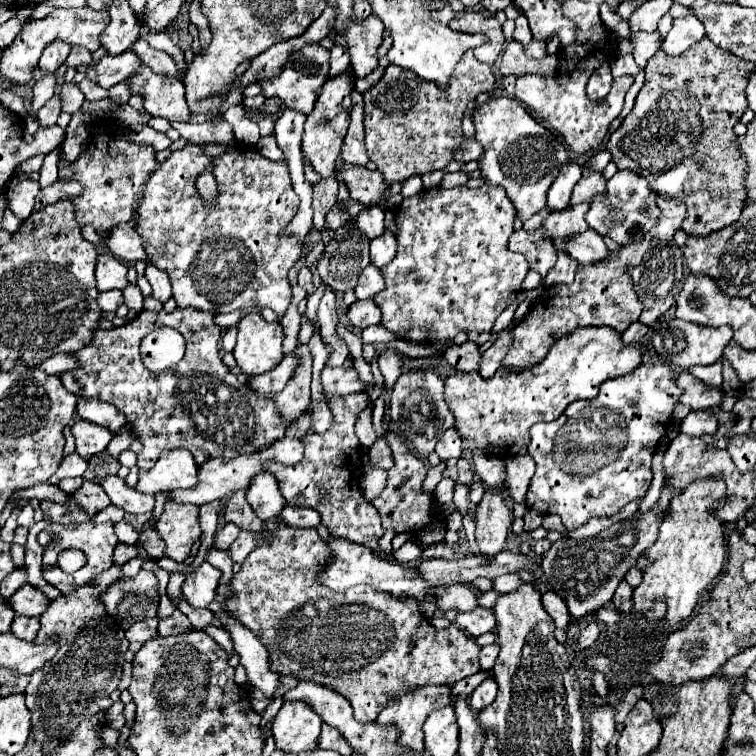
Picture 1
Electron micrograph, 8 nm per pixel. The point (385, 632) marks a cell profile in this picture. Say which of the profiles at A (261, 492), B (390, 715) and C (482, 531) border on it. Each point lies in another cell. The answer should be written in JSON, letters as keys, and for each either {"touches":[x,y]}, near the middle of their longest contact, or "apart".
{"A":{"touches":[255,512]},"B":{"touches":[407,690]},"C":"apart"}

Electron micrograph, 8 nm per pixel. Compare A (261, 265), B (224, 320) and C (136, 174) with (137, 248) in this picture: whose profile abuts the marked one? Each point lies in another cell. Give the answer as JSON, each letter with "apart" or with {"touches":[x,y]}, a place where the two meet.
{"A":{"touches":[141,239]},"B":"apart","C":{"touches":[116,225]}}

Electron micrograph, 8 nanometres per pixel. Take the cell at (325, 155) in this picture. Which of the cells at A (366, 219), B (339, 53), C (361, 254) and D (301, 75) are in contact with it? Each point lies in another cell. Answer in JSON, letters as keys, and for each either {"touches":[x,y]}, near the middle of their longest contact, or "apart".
{"A":"apart","B":{"touches":[339,74]},"C":"apart","D":{"touches":[318,97]}}

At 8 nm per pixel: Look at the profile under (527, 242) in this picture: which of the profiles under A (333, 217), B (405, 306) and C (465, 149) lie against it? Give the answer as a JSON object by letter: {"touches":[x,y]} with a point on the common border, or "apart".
{"A":"apart","B":{"touches":[517,252]},"C":"apart"}

